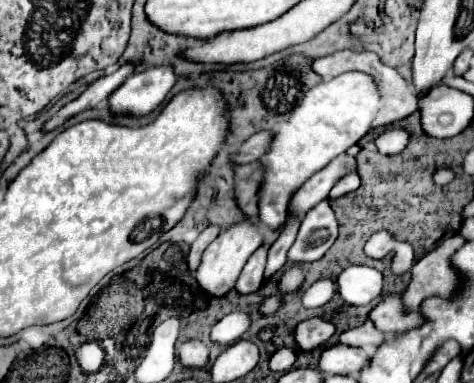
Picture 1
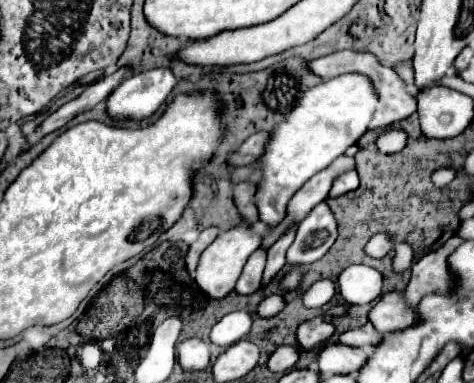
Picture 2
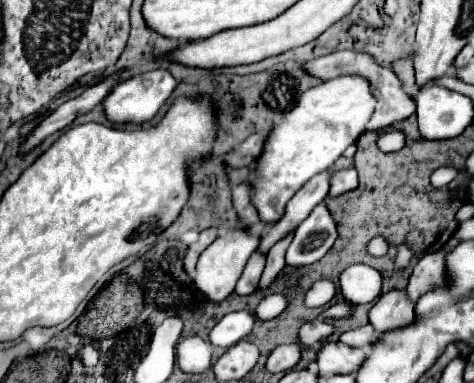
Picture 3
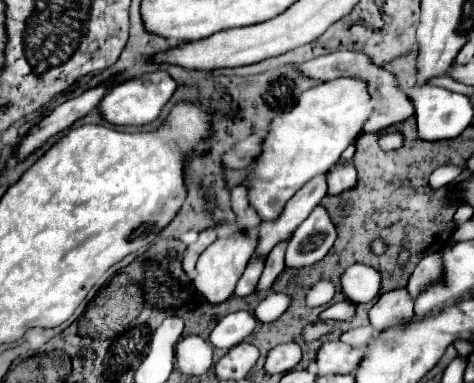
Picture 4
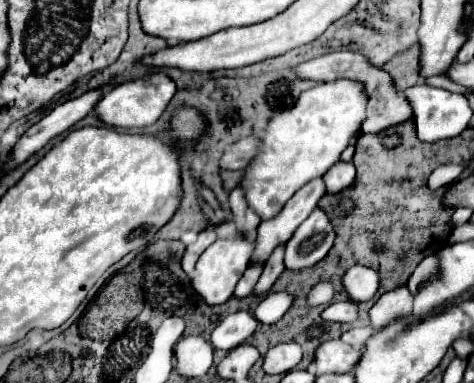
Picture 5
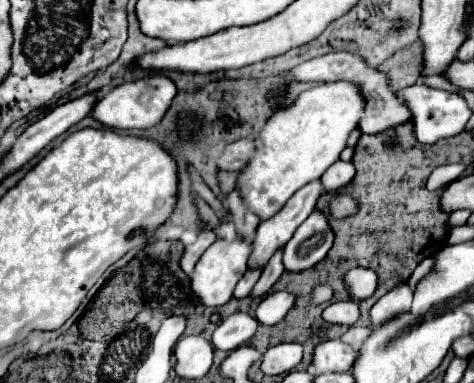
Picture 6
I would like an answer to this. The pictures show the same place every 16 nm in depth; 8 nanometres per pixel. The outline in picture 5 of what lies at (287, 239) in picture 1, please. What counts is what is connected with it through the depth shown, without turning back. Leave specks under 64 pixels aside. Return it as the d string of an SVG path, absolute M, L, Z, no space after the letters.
M284 246L278 248L276 252L272 252L268 264L264 266L264 272L262 272L258 284L254 286L254 292L252 292L254 296L262 296L264 292L268 292L268 290L272 288L272 284L278 280L278 276L284 272L284 262L282 262L282 258L284 258Z

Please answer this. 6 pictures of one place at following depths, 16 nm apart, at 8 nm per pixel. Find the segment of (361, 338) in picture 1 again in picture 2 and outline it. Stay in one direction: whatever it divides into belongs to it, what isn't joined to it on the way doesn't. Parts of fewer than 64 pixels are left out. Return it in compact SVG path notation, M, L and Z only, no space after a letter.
M368 322L360 328L354 328L354 330L348 330L340 336L340 342L342 344L348 344L348 346L358 346L358 348L374 348L378 342L382 340L382 334L374 330L374 326Z

